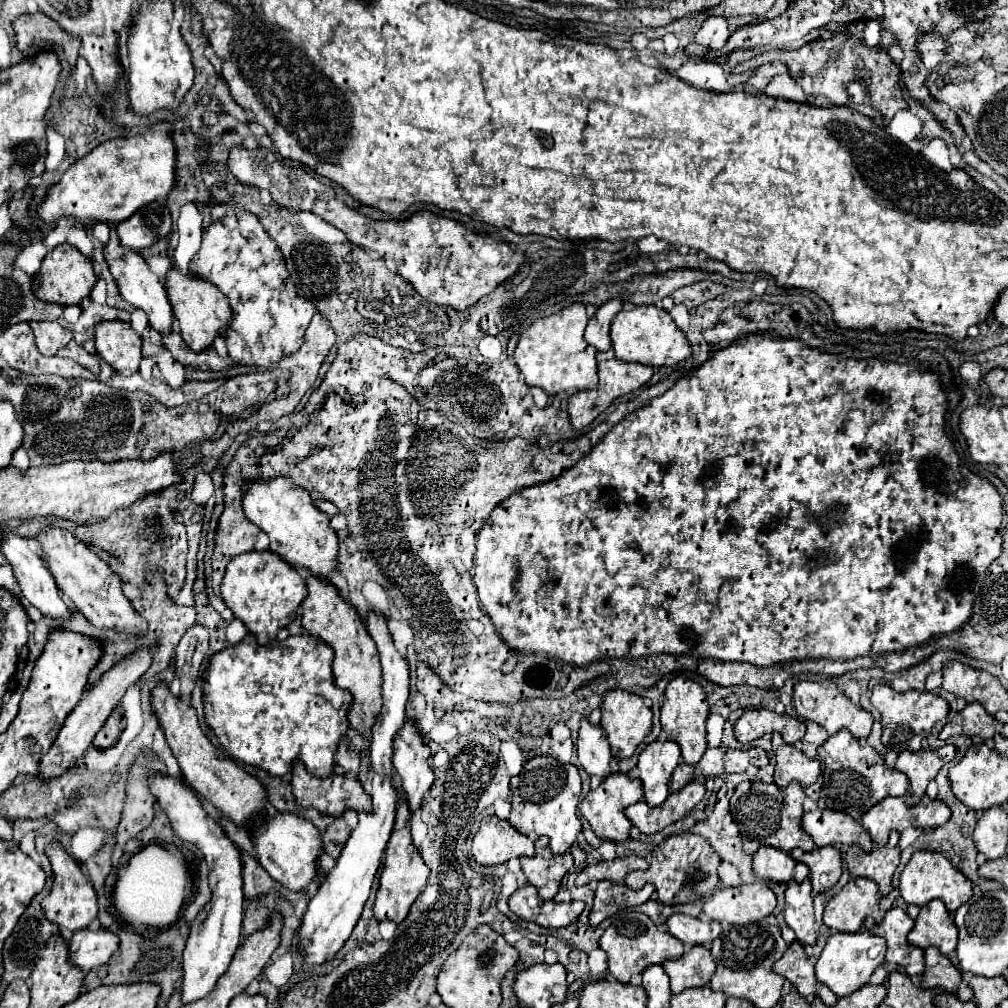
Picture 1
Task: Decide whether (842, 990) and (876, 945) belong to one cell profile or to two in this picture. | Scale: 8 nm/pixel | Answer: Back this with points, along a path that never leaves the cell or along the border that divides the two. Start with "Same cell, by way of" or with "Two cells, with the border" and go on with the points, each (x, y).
Same cell, by way of (851, 946)

